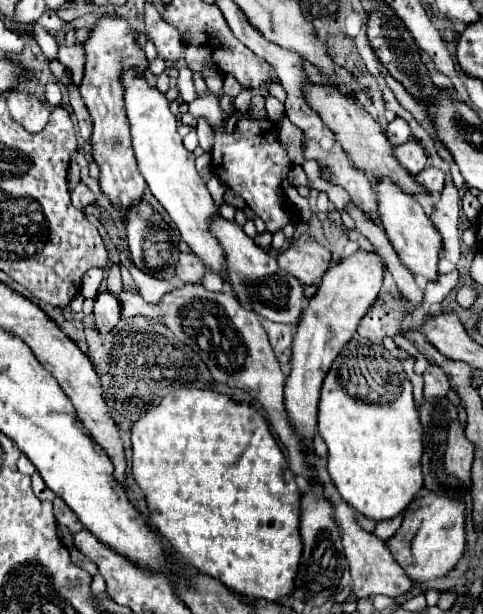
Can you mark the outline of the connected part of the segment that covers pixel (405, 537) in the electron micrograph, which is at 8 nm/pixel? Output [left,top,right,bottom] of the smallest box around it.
[386,493,466,581]

